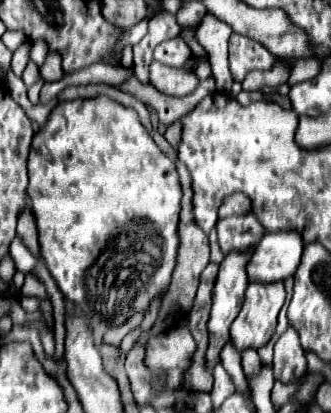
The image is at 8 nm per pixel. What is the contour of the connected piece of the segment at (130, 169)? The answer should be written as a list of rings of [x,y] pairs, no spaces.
[[[97,96],[91,100],[73,100],[73,102],[61,102],[55,106],[51,112],[49,120],[41,126],[39,134],[33,138],[31,152],[29,152],[29,188],[27,188],[29,204],[37,220],[37,230],[39,230],[39,246],[41,246],[41,256],[55,278],[59,290],[63,292],[65,300],[69,300],[73,306],[77,306],[87,318],[103,322],[107,326],[123,326],[133,314],[141,312],[143,316],[149,312],[149,306],[155,298],[165,296],[171,274],[177,264],[177,250],[179,250],[179,236],[177,236],[177,226],[179,226],[179,200],[181,200],[181,186],[177,178],[177,170],[173,160],[169,160],[161,148],[153,142],[153,138],[147,134],[147,130],[141,126],[137,112],[133,108],[125,108],[119,102],[109,100],[107,96]]]

